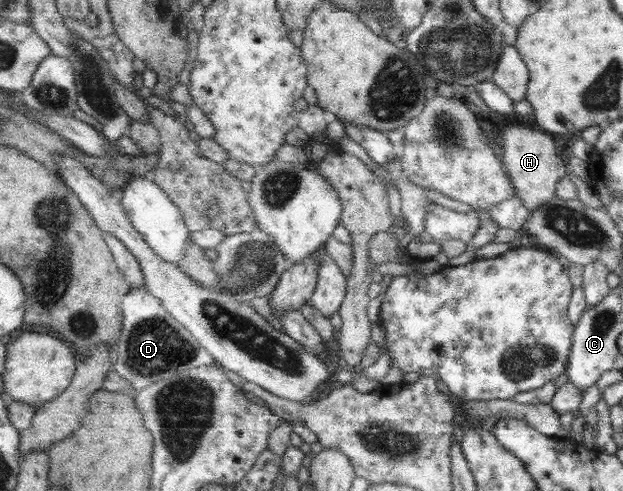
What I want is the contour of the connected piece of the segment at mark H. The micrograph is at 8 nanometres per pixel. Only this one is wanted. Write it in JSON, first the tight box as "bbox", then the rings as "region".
{"bbox":[500,124,566,211],"region":[[[509,124],[500,139],[501,160],[515,196],[529,211],[549,202],[554,197],[555,185],[566,176],[565,165],[559,156],[552,135],[531,127]]]}

